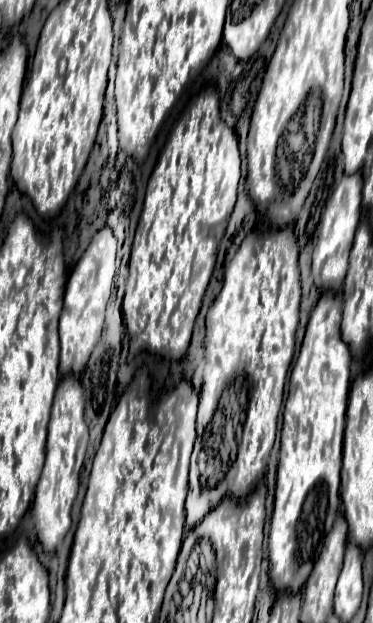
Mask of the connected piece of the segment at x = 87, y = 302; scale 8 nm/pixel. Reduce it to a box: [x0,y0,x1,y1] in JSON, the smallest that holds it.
[60,226,116,376]

